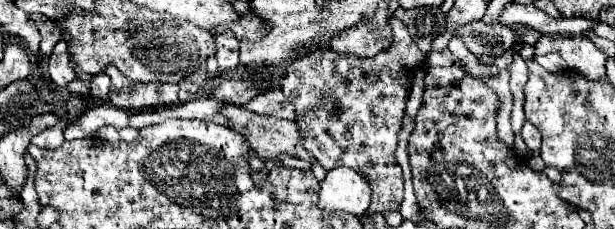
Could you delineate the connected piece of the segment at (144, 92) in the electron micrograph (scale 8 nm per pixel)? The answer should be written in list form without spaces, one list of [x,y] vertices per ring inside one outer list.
[[[106,67],[110,75],[110,103],[118,109],[146,109],[170,107],[178,101],[178,85],[172,83],[134,83],[126,79],[116,67]]]

